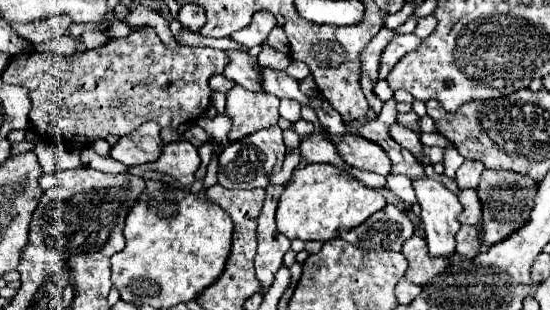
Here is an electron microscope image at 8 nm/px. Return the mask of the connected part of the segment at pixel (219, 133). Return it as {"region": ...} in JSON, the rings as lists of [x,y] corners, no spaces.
{"region":[[[225,112],[223,114],[217,114],[213,120],[207,120],[207,118],[199,118],[197,122],[209,136],[215,138],[215,142],[219,144],[219,150],[217,150],[217,156],[223,152],[223,146],[229,144],[229,138],[227,138],[227,132],[231,130],[231,116],[227,116]]]}

